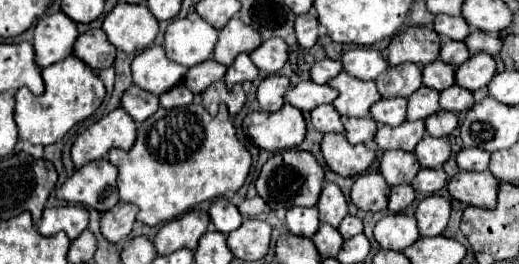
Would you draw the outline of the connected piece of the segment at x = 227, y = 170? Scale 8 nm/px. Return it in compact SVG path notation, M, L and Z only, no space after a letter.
M192 102L180 108L160 108L146 122L138 124L138 138L132 150L110 150L108 160L118 168L118 190L120 200L130 202L140 208L138 220L148 226L158 226L170 222L184 214L194 204L204 200L222 198L228 192L236 192L246 182L246 176L252 166L252 156L246 146L238 140L236 128L230 122L228 108L222 106L216 116L210 116L200 102Z

